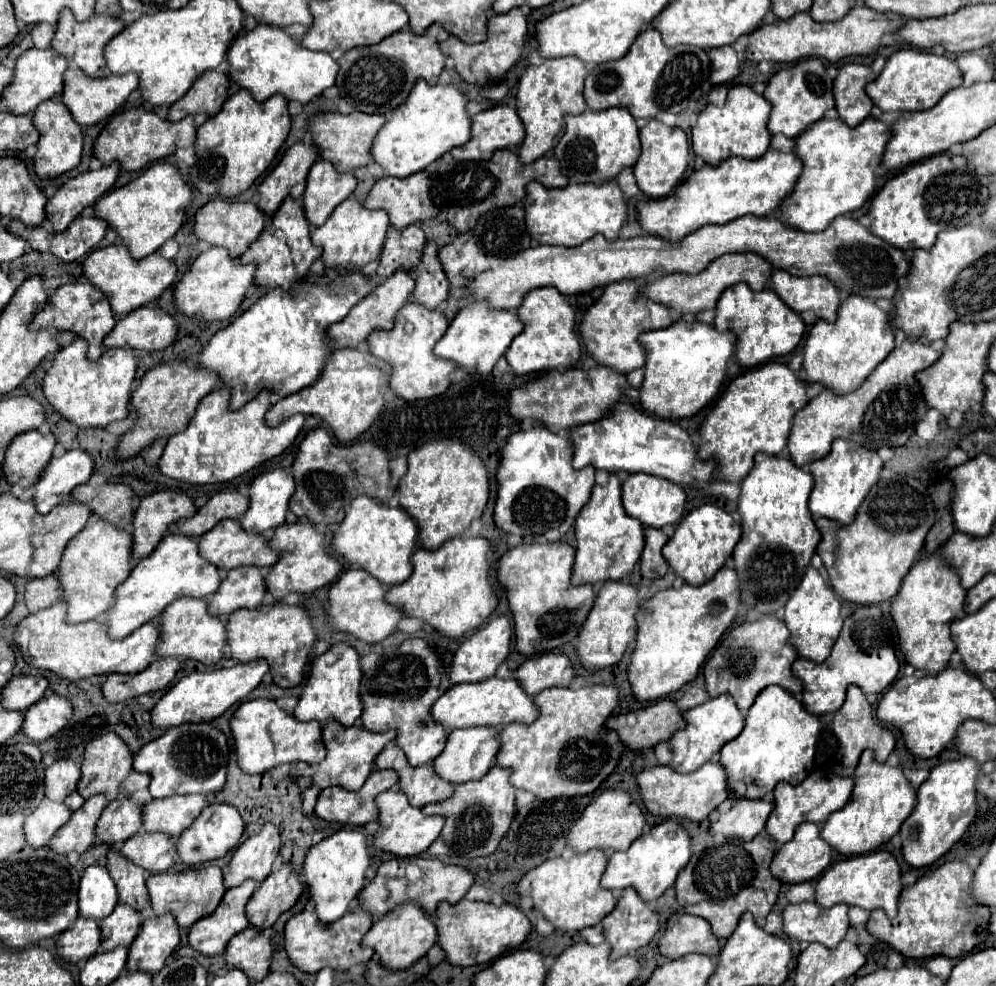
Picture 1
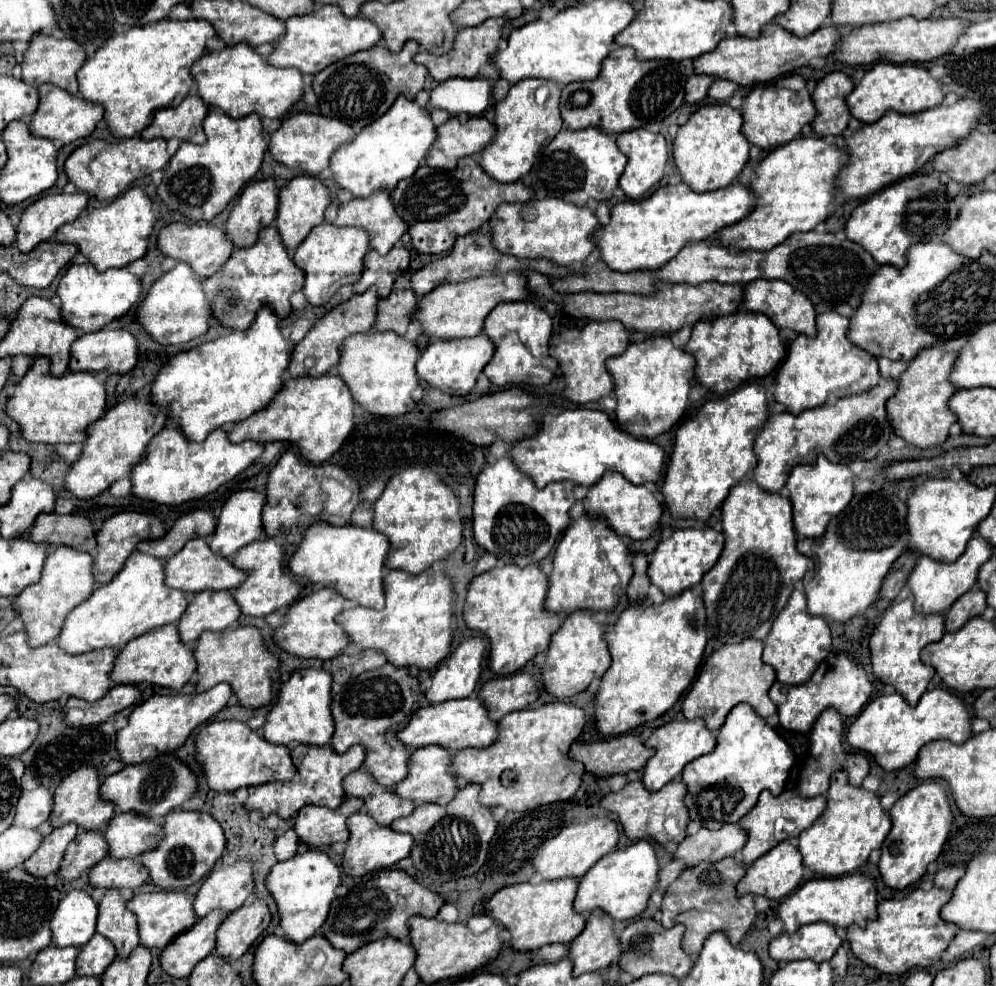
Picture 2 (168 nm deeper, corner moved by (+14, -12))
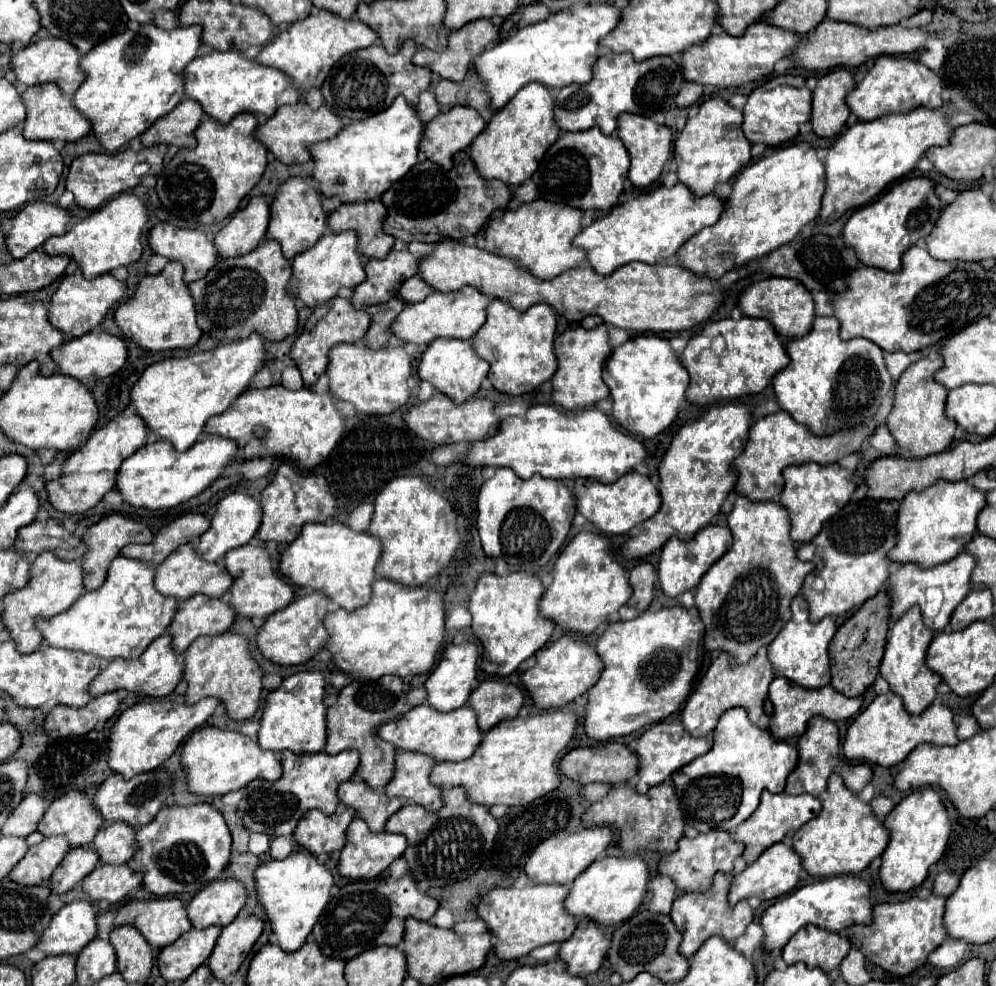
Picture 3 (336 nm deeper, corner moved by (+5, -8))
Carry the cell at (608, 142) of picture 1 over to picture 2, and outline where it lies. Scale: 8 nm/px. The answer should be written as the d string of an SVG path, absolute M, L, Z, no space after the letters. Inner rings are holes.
M587 127L579 131L565 129L547 147L543 147L535 167L529 171L529 181L537 197L567 199L581 207L589 199L609 199L625 165L627 157L619 151L615 137L603 133L599 127Z

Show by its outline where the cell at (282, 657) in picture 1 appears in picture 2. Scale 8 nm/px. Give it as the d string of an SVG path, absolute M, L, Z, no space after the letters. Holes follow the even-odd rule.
M235 625L223 631L205 631L197 641L195 659L203 689L211 689L225 681L233 687L239 703L247 709L257 709L273 701L273 675L279 671L279 657L269 651L257 627Z

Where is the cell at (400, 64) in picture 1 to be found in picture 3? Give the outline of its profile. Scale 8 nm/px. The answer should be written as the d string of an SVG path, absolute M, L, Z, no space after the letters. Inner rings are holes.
M406 41L402 49L396 55L386 55L386 49L382 45L372 45L354 53L344 55L328 73L322 95L326 105L338 113L346 115L350 121L366 119L370 115L376 115L390 107L394 97L404 95L406 103L412 107L418 105L418 95L428 89L432 71L426 67L418 67L412 63L412 55L416 53L416 43Z

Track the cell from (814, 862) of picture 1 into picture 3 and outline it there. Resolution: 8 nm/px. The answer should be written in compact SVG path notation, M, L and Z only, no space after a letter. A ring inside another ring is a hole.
M776 843L770 849L766 849L752 865L748 865L742 873L732 877L732 885L730 885L730 905L736 905L742 899L748 897L758 897L762 901L770 901L776 897L782 897L786 893L790 893L796 883L798 883L798 873L802 871L802 861L800 857L792 851L790 845L786 843Z

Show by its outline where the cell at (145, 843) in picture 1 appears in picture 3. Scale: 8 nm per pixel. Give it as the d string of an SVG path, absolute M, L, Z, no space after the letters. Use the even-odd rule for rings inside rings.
M98 865L82 881L82 891L90 901L120 903L130 891L138 889L142 875L132 871L128 865Z

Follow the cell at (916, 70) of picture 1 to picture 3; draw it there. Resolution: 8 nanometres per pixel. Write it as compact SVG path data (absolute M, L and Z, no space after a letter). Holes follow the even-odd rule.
M878 57L866 77L850 91L846 105L860 121L872 121L876 117L900 111L912 111L914 107L942 107L942 81L922 63L906 57Z

